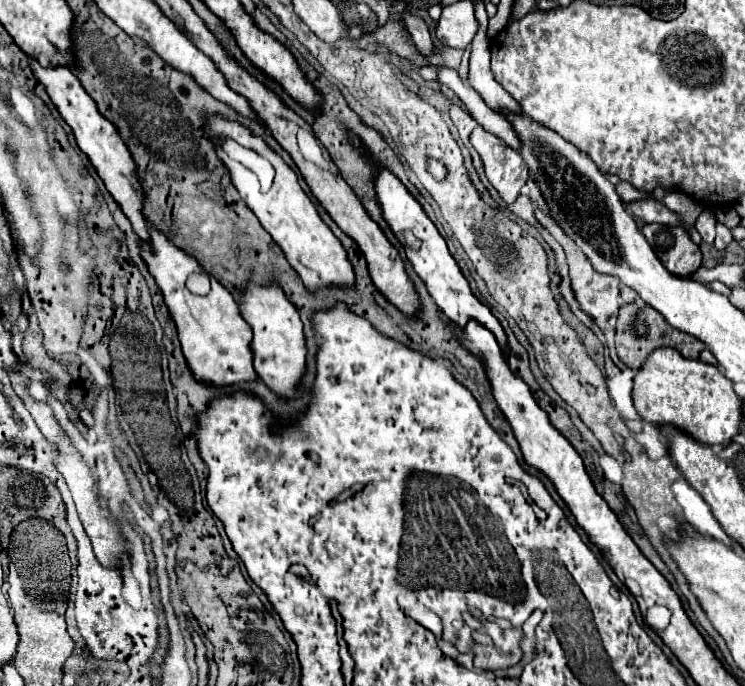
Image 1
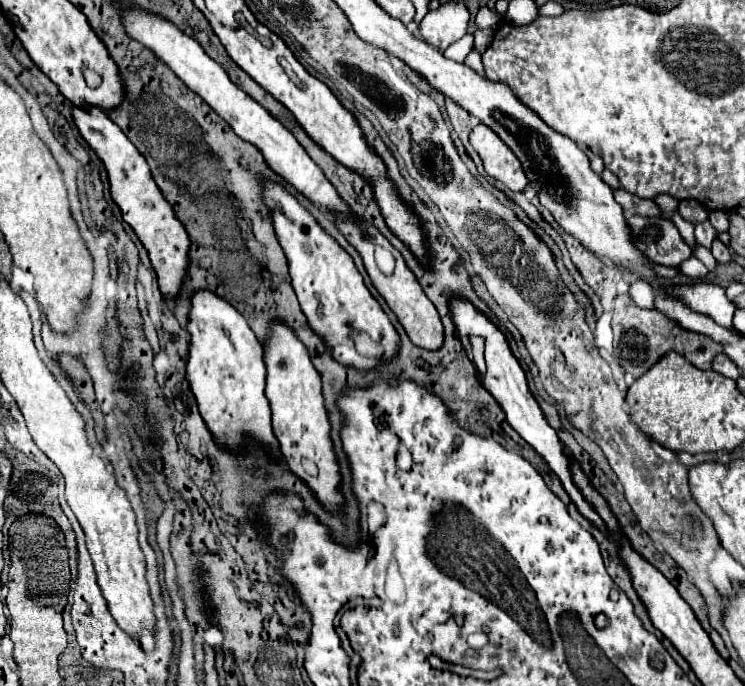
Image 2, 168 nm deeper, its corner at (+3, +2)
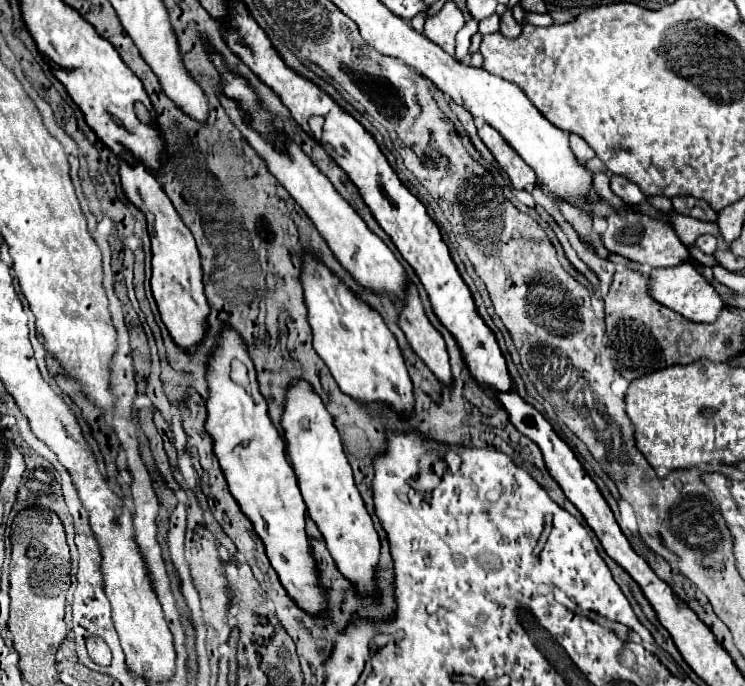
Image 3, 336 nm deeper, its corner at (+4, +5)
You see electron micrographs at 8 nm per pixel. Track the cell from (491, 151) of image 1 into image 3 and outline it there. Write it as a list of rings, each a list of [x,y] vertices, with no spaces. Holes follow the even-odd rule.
[[[484,123],[478,129],[478,135],[486,143],[486,147],[494,153],[496,161],[508,173],[516,189],[528,189],[530,185],[532,187],[536,185],[536,173],[532,171],[532,167],[528,167],[528,163],[524,163],[524,159],[520,159],[520,155],[516,155],[516,151],[512,151],[512,147],[504,143],[504,139],[500,139],[500,133],[496,133],[496,129]]]

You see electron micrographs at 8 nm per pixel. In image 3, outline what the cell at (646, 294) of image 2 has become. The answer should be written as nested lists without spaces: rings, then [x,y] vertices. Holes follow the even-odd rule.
[[[680,263],[676,267],[668,269],[652,269],[650,273],[650,289],[652,297],[660,301],[664,307],[680,313],[682,317],[694,321],[694,323],[712,323],[716,319],[716,313],[724,307],[720,295],[714,291],[714,287],[696,271],[692,263]]]

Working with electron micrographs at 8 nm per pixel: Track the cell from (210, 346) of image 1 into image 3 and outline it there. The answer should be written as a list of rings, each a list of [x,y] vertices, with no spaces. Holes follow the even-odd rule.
[[[230,327],[220,335],[220,347],[210,357],[206,383],[210,389],[206,431],[214,439],[214,451],[220,467],[228,479],[230,493],[240,509],[252,521],[258,537],[266,547],[270,565],[278,573],[288,597],[308,615],[324,615],[328,611],[328,597],[320,585],[318,563],[304,531],[306,505],[298,489],[294,469],[290,467],[284,451],[284,439],[268,419],[268,407],[256,383],[256,371],[248,357],[244,341]],[[238,359],[246,365],[250,385],[242,387],[230,379],[230,363]]]

